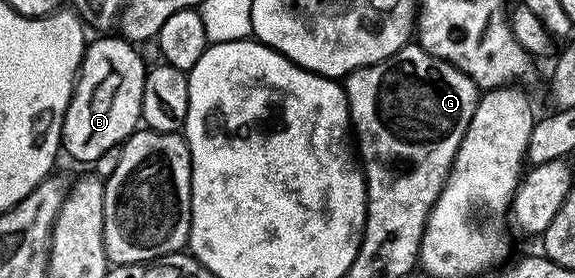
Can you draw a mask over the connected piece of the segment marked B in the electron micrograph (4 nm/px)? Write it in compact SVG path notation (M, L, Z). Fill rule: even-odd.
M100 35L97 41L87 42L84 58L80 64L80 71L76 79L76 86L72 89L72 98L66 107L66 115L62 119L62 135L60 144L63 152L69 153L76 161L88 161L95 163L110 147L123 146L124 142L137 132L142 118L142 87L144 86L144 74L146 64L140 58L140 53L135 44L124 40L119 35Z

